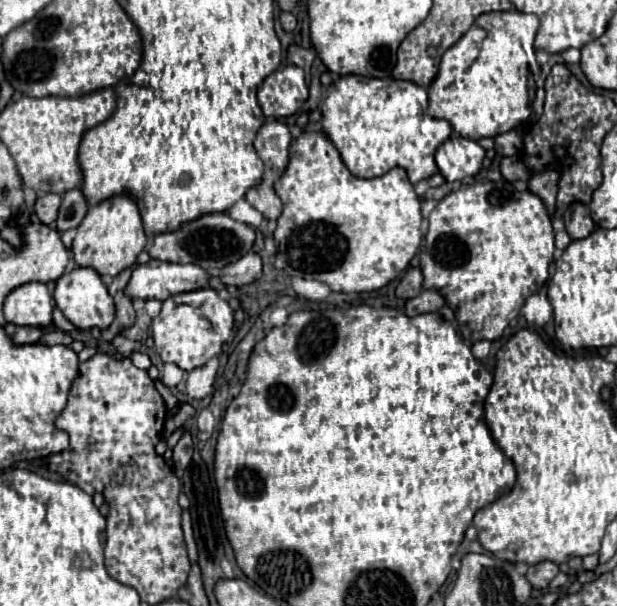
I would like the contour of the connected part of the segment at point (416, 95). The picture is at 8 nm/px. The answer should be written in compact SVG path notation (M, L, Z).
M345 75L337 83L329 87L329 95L321 105L321 125L329 139L339 149L343 163L349 171L357 177L379 177L385 175L393 167L401 167L407 171L409 181L415 185L421 179L429 179L439 169L435 165L435 149L451 135L449 121L433 119L426 113L428 94L424 87L415 85L411 81L397 81L397 79L375 79L375 77L361 77L361 75Z

